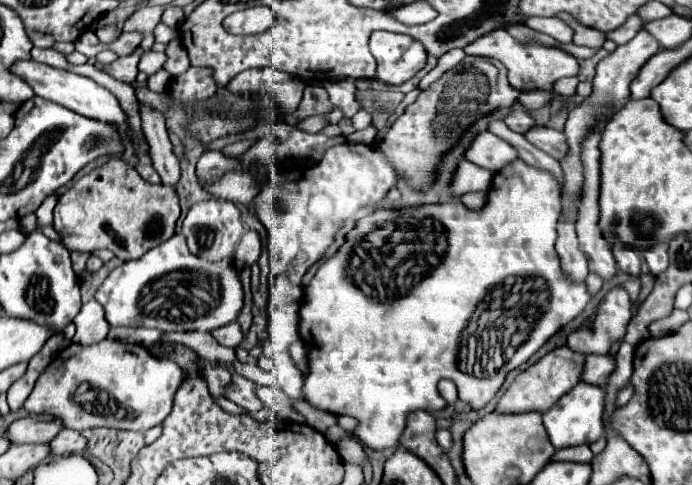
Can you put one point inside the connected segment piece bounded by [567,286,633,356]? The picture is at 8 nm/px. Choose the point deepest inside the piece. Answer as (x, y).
(609, 324)

